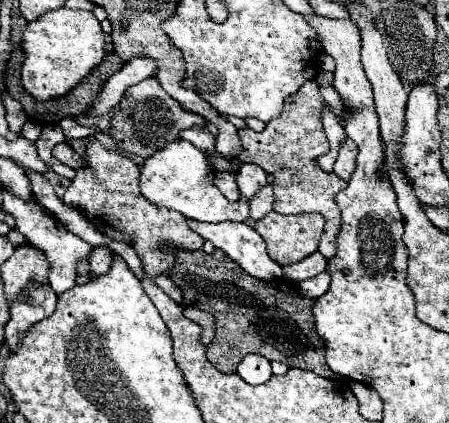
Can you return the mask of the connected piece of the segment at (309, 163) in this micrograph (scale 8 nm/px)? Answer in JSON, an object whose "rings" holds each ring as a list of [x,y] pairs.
{"rings":[[[315,80],[305,82],[297,94],[287,98],[281,116],[269,120],[265,124],[263,132],[253,132],[249,128],[239,130],[243,152],[227,160],[219,156],[217,152],[209,152],[207,160],[213,170],[217,172],[229,172],[237,174],[239,164],[251,162],[261,166],[267,174],[275,178],[273,190],[275,190],[275,212],[279,214],[301,214],[301,212],[319,212],[325,216],[325,230],[319,242],[319,252],[325,258],[331,258],[335,254],[335,238],[339,234],[341,224],[341,212],[339,206],[335,206],[335,194],[339,194],[345,188],[345,182],[337,174],[327,174],[315,166],[315,156],[323,156],[329,152],[329,142],[325,138],[325,130],[321,124],[321,112],[325,108],[323,96],[319,94],[319,84]]]}

